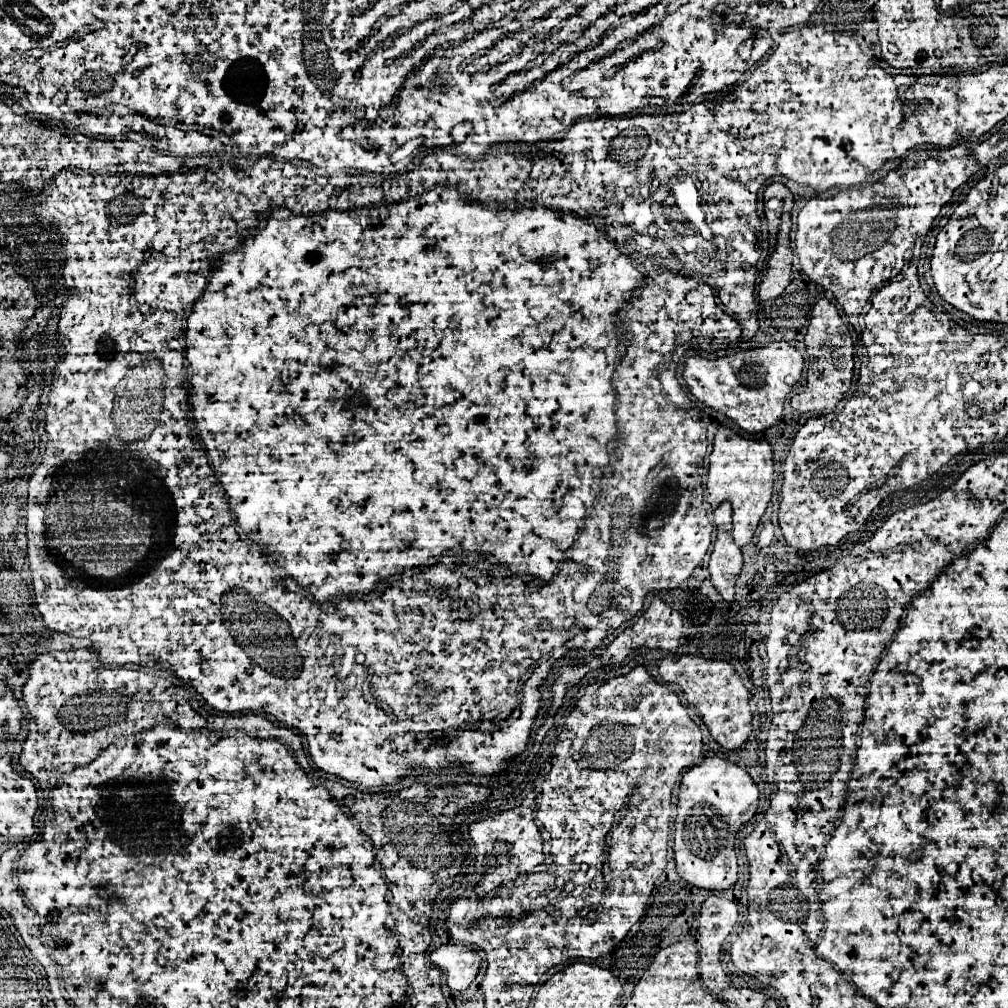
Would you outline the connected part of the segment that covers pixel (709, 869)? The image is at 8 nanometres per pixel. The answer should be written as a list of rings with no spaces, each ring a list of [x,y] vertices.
[[[712,757],[692,767],[684,777],[678,793],[678,815],[674,821],[674,861],[678,875],[700,889],[730,889],[738,881],[738,865],[734,851],[734,837],[742,823],[750,821],[758,809],[758,787],[750,775],[728,759]]]

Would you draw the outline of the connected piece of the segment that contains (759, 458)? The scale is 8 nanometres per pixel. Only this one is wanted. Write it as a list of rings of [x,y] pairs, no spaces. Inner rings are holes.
[[[730,427],[718,429],[708,467],[708,483],[706,483],[708,503],[712,507],[718,507],[722,501],[732,503],[732,511],[734,511],[732,535],[738,547],[748,545],[752,541],[760,517],[764,515],[772,497],[772,479],[774,479],[774,463],[772,463],[772,447],[768,441],[746,439]]]

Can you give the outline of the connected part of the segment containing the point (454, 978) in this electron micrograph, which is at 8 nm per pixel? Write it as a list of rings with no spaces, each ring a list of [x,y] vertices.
[[[442,945],[430,953],[430,959],[446,973],[446,985],[454,991],[468,989],[482,963],[480,951],[466,945]]]

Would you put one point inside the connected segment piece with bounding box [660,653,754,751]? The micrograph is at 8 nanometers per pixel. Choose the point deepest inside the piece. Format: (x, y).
(712, 686)

